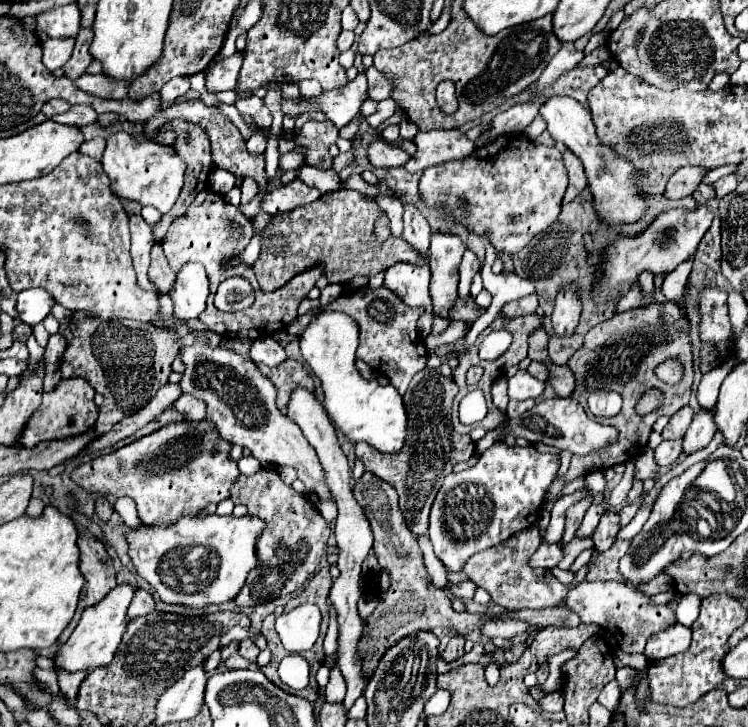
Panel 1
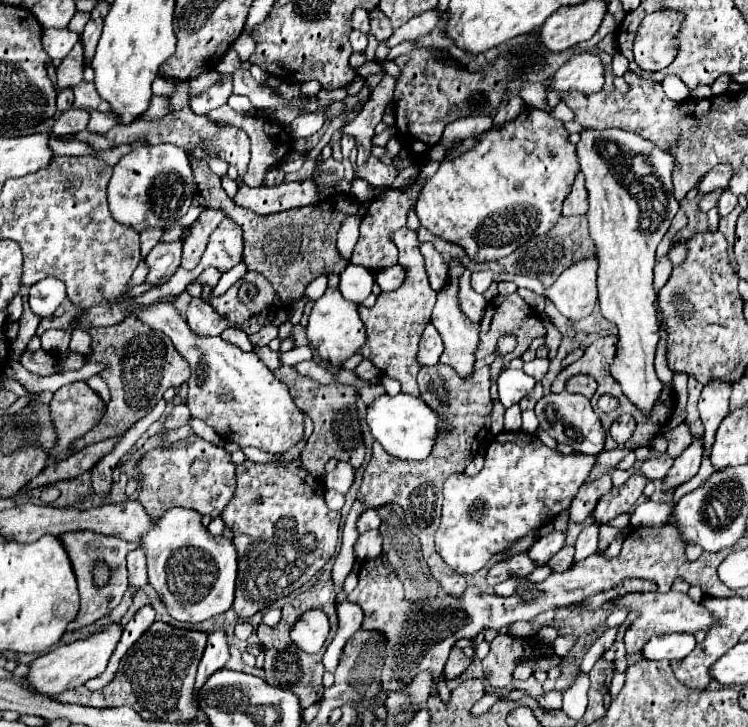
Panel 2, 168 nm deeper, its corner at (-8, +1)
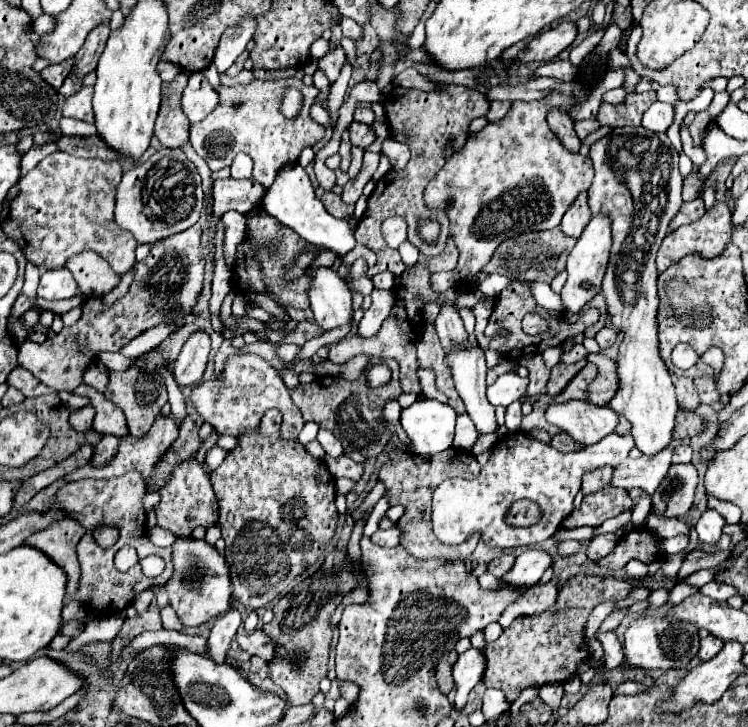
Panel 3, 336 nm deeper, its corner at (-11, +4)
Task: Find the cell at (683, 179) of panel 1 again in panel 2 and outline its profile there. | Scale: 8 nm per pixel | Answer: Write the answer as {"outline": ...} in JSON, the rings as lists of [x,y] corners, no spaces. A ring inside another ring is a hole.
{"outline":[[[720,164],[720,168],[712,168],[704,178],[700,178],[698,182],[698,190],[700,192],[712,192],[716,188],[726,188],[728,186],[728,180],[732,176],[732,170],[726,166],[726,164]]]}

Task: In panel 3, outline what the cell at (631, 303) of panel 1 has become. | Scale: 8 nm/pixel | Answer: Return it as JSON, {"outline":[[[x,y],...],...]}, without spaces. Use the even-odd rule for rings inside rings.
{"outline":[[[715,203],[711,209],[705,211],[705,215],[699,221],[683,225],[675,233],[669,233],[663,239],[663,245],[657,253],[657,269],[661,273],[669,265],[677,263],[679,259],[683,259],[687,255],[699,255],[703,259],[713,259],[715,255],[721,255],[725,251],[729,241],[731,241],[731,211],[729,211],[727,203]]]}

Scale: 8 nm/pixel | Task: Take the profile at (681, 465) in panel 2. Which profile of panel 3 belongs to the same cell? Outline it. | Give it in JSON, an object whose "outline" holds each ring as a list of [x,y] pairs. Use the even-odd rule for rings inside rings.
{"outline":[[[691,463],[671,465],[667,477],[661,483],[661,489],[655,489],[653,513],[659,517],[683,517],[691,505],[697,489],[697,471]]]}

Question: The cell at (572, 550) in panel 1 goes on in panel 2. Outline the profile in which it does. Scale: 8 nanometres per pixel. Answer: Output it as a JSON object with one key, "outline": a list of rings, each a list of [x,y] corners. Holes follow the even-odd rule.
{"outline":[[[564,546],[558,554],[554,554],[552,558],[550,558],[550,568],[554,568],[554,572],[564,572],[564,570],[568,570],[570,568],[570,564],[572,564],[572,558],[574,558],[574,546]]]}

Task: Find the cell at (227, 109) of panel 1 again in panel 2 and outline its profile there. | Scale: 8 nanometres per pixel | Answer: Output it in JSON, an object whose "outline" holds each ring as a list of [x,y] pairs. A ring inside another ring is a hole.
{"outline":[[[228,104],[208,112],[208,116],[216,122],[226,122],[236,128],[242,128],[250,136],[252,160],[246,172],[248,186],[260,186],[264,182],[264,174],[268,172],[268,168],[278,164],[290,150],[288,134],[282,130],[282,126],[276,126],[268,118],[242,116],[234,112]]]}

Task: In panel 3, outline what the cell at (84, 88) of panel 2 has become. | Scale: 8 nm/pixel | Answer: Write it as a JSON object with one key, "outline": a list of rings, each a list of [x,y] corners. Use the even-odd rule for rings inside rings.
{"outline":[[[83,87],[81,91],[73,93],[63,103],[63,117],[73,117],[73,119],[81,119],[81,121],[93,123],[91,97],[93,97],[93,87]]]}

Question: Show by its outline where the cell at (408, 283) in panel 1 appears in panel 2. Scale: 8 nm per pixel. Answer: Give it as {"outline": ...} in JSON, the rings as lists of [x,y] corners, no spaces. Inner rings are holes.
{"outline":[[[396,264],[396,266],[390,266],[390,268],[384,268],[376,274],[376,282],[380,284],[382,290],[398,290],[398,286],[402,286],[404,278],[406,278],[406,268]]]}

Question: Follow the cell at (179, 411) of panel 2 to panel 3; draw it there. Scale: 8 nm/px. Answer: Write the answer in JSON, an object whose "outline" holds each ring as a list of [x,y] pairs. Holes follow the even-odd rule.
{"outline":[[[167,417],[167,419],[157,419],[155,423],[153,423],[153,427],[151,427],[151,431],[147,433],[147,435],[143,435],[143,437],[139,437],[139,439],[135,439],[135,437],[131,437],[131,435],[127,435],[127,437],[123,437],[121,441],[119,441],[119,451],[115,453],[115,459],[111,459],[111,463],[107,463],[107,465],[103,465],[103,467],[93,467],[91,463],[87,463],[87,465],[83,465],[83,467],[79,467],[79,469],[75,469],[75,471],[71,471],[71,473],[67,473],[67,475],[63,475],[63,479],[65,481],[79,481],[79,479],[89,479],[89,477],[93,477],[93,479],[107,479],[107,477],[119,477],[119,475],[123,475],[125,471],[139,471],[145,479],[147,479],[147,491],[159,491],[159,487],[153,483],[153,471],[155,471],[155,467],[157,467],[157,463],[161,461],[161,457],[167,453],[167,449],[173,445],[173,441],[177,439],[177,435],[179,435],[179,427],[177,427],[177,423],[173,421],[173,417]]]}

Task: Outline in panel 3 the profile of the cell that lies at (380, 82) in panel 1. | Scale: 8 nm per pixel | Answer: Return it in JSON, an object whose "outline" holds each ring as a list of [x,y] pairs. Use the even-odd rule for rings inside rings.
{"outline":[[[351,123],[349,125],[349,137],[351,137],[351,143],[355,147],[361,147],[361,149],[367,149],[375,141],[375,135],[373,135],[371,127],[361,125],[361,123]]]}

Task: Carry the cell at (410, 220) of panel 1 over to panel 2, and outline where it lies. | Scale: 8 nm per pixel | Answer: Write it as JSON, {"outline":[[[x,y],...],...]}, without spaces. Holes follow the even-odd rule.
{"outline":[[[422,242],[420,252],[422,252],[424,260],[426,260],[426,272],[428,272],[428,278],[430,278],[430,286],[438,292],[446,282],[448,266],[444,264],[440,252],[434,248],[432,242]]]}

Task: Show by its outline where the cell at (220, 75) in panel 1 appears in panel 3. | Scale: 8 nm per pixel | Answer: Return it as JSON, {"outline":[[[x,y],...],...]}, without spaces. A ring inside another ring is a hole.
{"outline":[[[193,73],[189,77],[189,85],[183,91],[181,97],[181,107],[183,113],[187,115],[189,123],[199,123],[203,121],[219,103],[217,91],[207,83],[203,73]]]}

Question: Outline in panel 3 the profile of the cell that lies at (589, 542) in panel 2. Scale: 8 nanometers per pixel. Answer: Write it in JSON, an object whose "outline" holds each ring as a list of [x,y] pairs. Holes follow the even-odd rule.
{"outline":[[[555,579],[549,581],[547,585],[535,585],[533,589],[523,593],[523,597],[519,597],[519,603],[513,603],[511,607],[507,607],[507,611],[503,611],[503,615],[499,617],[499,625],[509,627],[513,619],[517,619],[519,615],[539,615],[547,611],[551,605],[555,605],[555,599],[557,599]]]}

